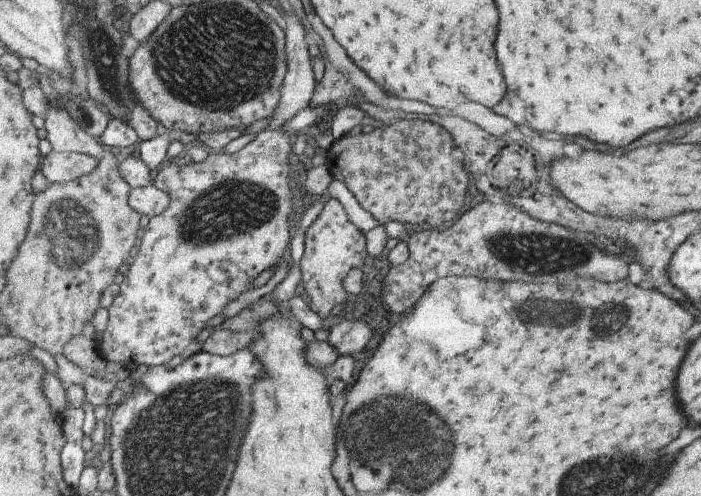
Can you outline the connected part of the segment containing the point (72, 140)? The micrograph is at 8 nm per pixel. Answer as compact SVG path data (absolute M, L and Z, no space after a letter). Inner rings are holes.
M49 107L45 115L47 140L55 151L76 151L101 160L105 156L103 143L88 134L66 111Z

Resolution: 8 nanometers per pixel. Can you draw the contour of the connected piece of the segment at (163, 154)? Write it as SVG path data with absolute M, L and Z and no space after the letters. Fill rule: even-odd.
M167 130L164 134L159 134L157 138L153 138L153 140L139 142L136 146L140 152L139 158L141 158L151 170L155 170L155 168L167 158L169 144L175 142L175 140L187 144L187 142L197 140L197 135L181 132L181 130Z

